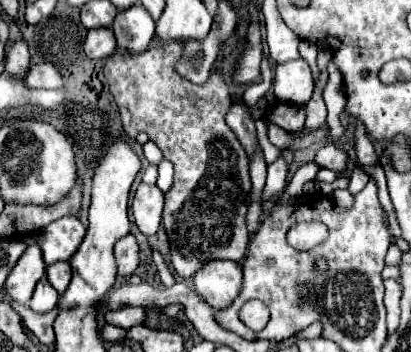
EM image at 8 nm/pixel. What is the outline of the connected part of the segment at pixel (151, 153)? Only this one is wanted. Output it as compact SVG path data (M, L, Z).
M148 141L148 143L144 143L142 145L142 149L144 149L144 157L150 161L150 163L154 163L154 165L158 165L158 161L162 159L162 151L152 143L152 141Z

